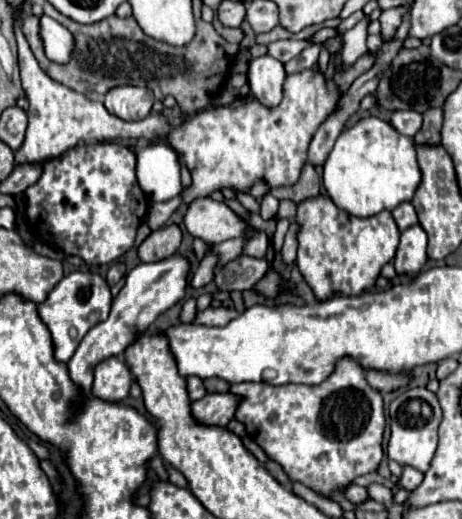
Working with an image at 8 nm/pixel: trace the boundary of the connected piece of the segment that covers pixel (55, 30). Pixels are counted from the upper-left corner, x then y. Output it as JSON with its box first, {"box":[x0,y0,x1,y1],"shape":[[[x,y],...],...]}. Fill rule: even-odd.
{"box":[40,16,72,62],"shape":[[[42,16],[40,20],[40,36],[44,40],[44,50],[46,50],[46,56],[52,60],[52,62],[68,62],[68,56],[72,54],[72,34],[62,26],[58,24],[56,20],[48,18],[48,16]]]}

